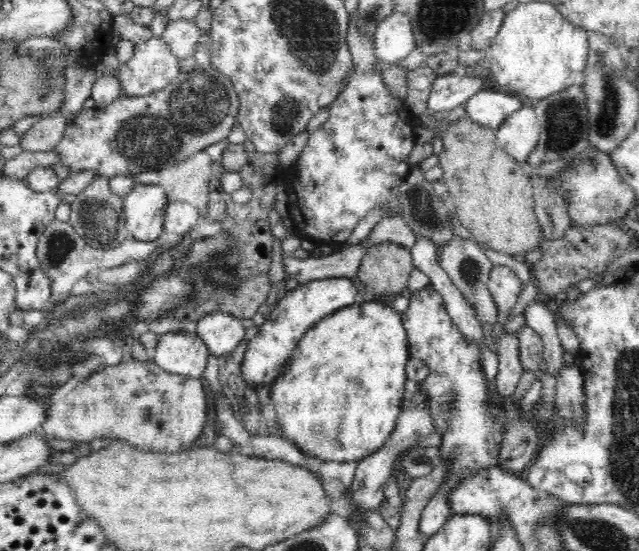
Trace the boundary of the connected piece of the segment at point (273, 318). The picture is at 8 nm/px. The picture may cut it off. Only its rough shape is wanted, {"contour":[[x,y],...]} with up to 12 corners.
{"contour":[[347,277],[282,294],[249,341],[247,383],[270,386],[303,335],[355,304]]}

